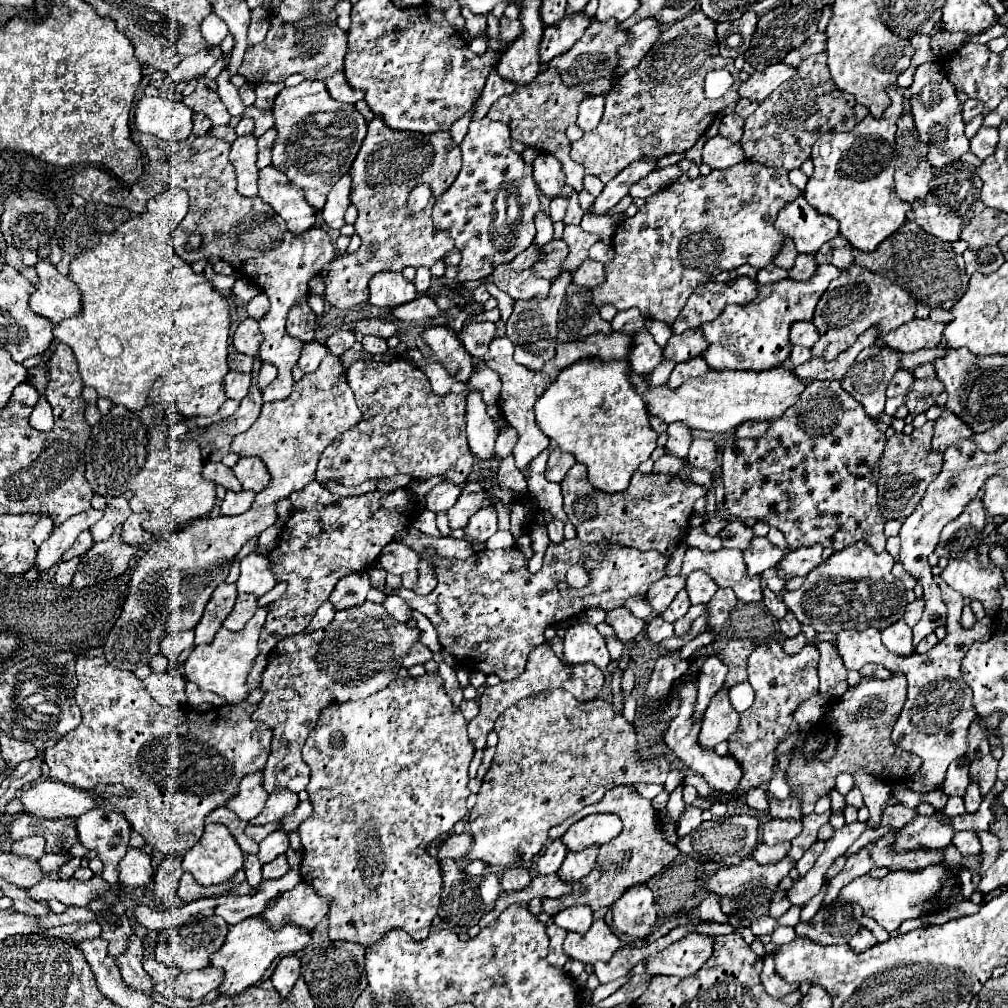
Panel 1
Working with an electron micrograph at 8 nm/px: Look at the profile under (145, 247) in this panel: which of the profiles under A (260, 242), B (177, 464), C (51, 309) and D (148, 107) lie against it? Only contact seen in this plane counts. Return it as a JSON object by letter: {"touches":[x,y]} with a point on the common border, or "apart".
{"A":{"touches":[158,194]},"B":{"touches":[129,408]},"C":{"touches":[81,301]},"D":"apart"}

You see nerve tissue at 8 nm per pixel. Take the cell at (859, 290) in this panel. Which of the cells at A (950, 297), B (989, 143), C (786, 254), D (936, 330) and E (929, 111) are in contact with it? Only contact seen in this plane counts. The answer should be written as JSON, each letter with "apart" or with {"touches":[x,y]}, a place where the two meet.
{"A":{"touches":[889,279]},"B":"apart","C":"apart","D":{"touches":[899,326]},"E":"apart"}

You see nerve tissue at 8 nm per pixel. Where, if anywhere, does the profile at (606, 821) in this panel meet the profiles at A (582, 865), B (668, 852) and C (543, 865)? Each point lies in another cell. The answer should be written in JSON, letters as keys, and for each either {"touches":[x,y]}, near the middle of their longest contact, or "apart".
{"A":{"touches":[585,848]},"B":{"touches":[601,813]},"C":{"touches":[564,845]}}

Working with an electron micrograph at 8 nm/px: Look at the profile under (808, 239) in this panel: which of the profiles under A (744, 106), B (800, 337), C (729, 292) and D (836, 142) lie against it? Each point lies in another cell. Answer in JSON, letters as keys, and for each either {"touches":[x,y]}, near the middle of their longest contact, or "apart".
{"A":"apart","B":"apart","C":"apart","D":{"touches":[820,212]}}

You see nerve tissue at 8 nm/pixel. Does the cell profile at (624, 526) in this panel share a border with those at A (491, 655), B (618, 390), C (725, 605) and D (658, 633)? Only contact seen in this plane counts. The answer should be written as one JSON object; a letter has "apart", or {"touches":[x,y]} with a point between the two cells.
{"A":{"touches":[622,546]},"B":{"touches":[598,488]},"C":"apart","D":"apart"}

